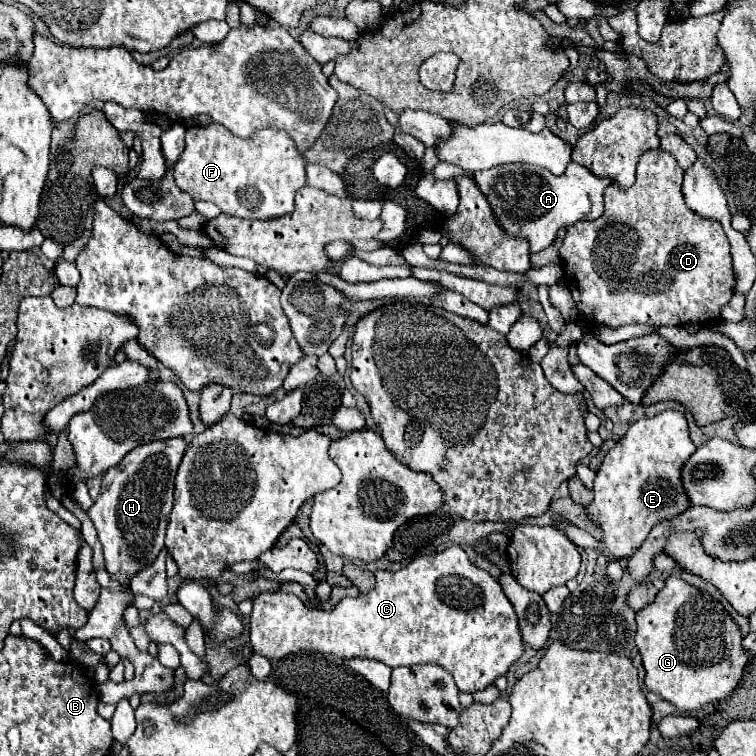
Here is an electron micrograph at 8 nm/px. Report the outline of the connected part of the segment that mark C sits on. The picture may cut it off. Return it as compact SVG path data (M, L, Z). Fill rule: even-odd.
M450 546L432 556L414 558L406 568L396 572L376 570L376 586L358 598L344 598L332 610L308 608L298 596L288 592L270 592L254 598L250 620L250 642L256 654L268 660L280 660L288 654L334 654L338 658L368 658L386 666L414 666L436 662L452 674L460 692L476 692L494 684L498 676L522 656L522 636L518 630L516 612L504 596L496 578L486 570L476 568L460 546Z

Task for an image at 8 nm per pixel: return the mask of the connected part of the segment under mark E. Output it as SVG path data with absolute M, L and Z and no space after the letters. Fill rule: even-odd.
M664 410L662 414L656 414L654 418L642 418L630 426L626 436L622 436L614 448L610 448L596 472L594 480L594 500L584 508L586 518L600 528L602 540L600 550L608 554L614 560L630 558L636 548L640 548L640 542L650 534L652 526L656 522L664 522L664 518L674 518L676 514L682 514L690 508L688 496L684 494L684 486L680 482L680 468L688 458L696 452L696 446L690 440L690 430L684 414L678 410Z

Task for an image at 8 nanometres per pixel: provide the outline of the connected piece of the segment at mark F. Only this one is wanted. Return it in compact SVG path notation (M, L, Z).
M212 122L208 126L196 126L186 130L186 148L180 154L180 162L174 166L176 184L188 192L194 200L214 202L224 214L238 218L276 218L294 210L296 190L306 186L306 162L296 150L296 142L286 132L266 128L260 130L252 140L242 140L228 132L224 126Z

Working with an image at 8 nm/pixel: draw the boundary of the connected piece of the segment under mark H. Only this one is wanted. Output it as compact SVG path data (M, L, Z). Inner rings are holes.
M184 438L156 440L138 446L126 454L118 466L104 474L100 496L88 510L104 546L106 570L126 586L130 584L130 578L138 570L146 568L164 548L164 534L172 510L174 478L186 448L188 442Z

